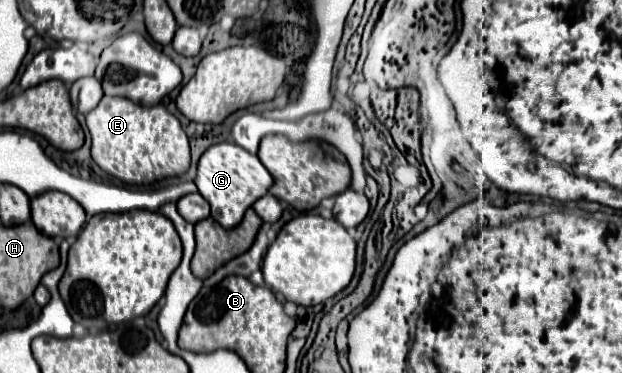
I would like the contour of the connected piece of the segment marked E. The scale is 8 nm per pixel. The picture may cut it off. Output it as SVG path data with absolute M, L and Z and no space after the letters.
M104 97L98 103L98 107L86 115L86 125L90 127L92 135L92 159L100 165L102 171L118 177L128 185L150 185L164 177L182 175L190 167L188 137L180 121L172 113L168 113L168 109L162 103L148 107L148 105L138 105L126 97Z

